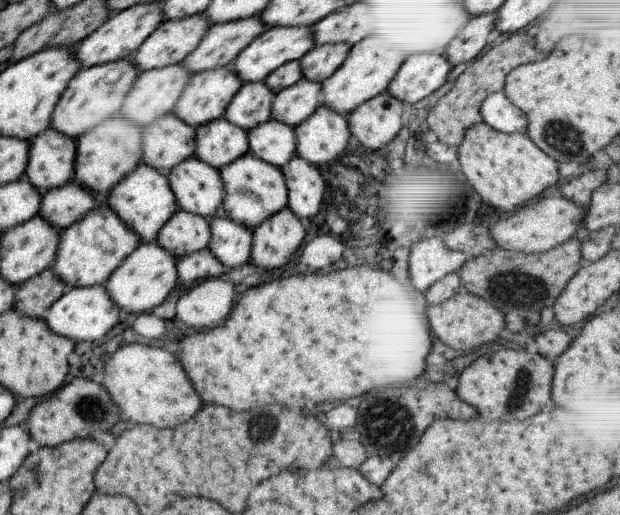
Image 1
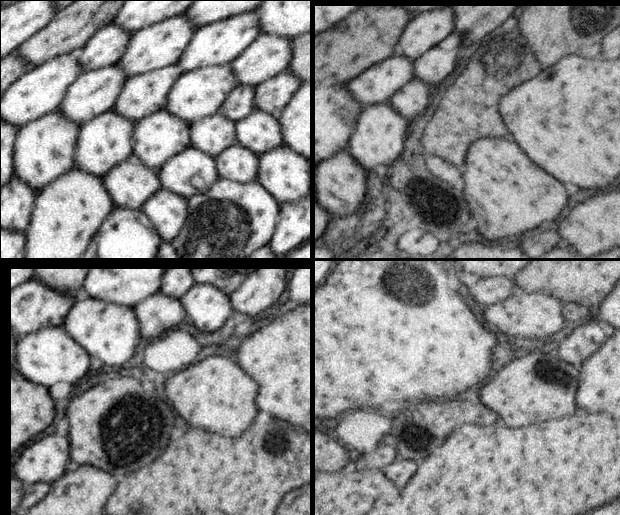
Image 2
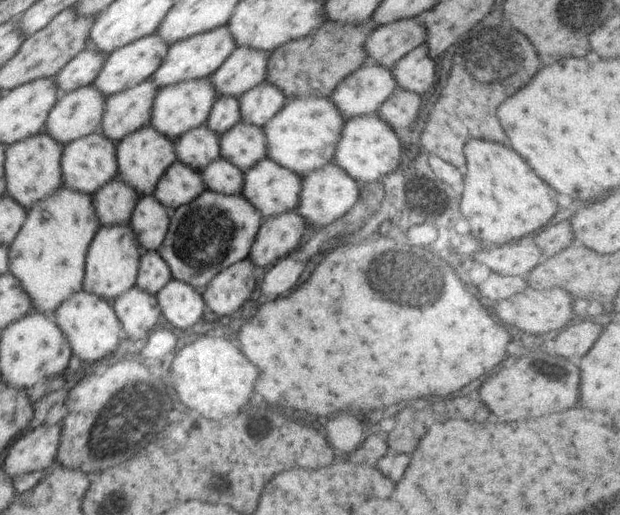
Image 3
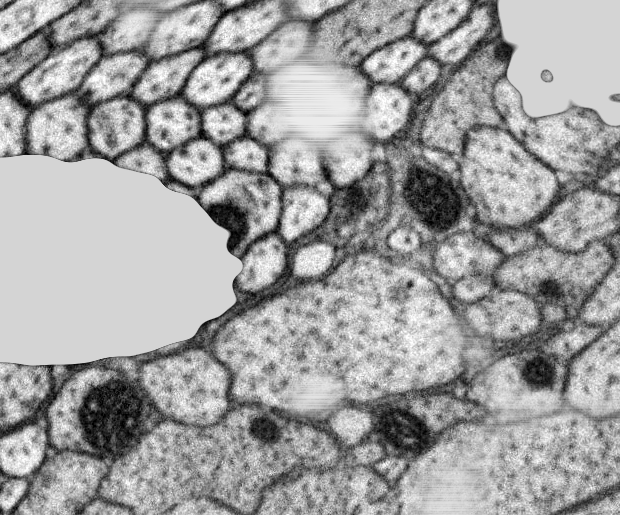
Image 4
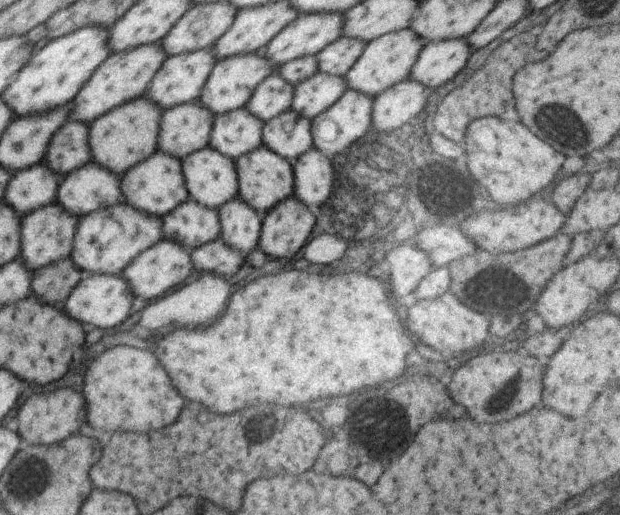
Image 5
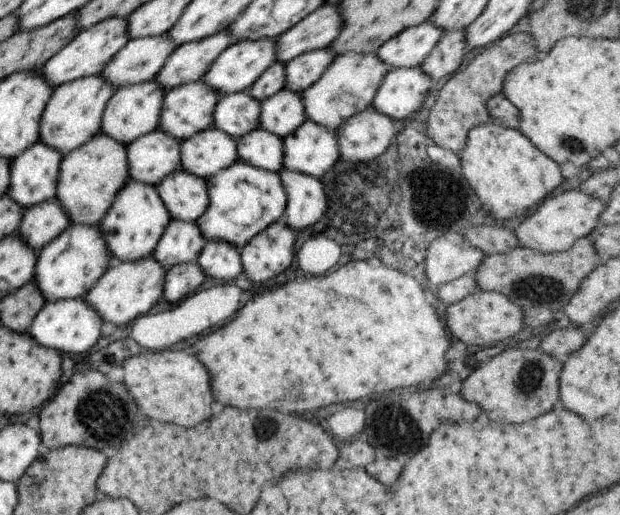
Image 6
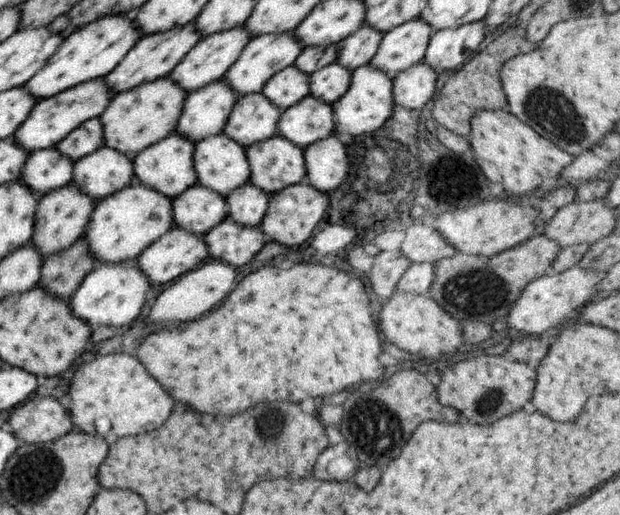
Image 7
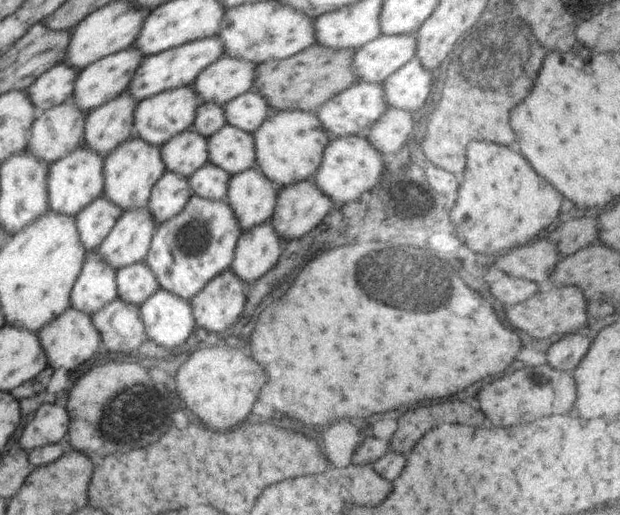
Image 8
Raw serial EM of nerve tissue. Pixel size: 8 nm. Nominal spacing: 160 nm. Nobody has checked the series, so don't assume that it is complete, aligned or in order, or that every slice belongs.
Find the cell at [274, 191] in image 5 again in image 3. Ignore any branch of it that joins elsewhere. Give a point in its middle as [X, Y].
[216, 231]

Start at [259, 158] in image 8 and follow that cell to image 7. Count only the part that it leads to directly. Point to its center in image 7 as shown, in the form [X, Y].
[401, 48]

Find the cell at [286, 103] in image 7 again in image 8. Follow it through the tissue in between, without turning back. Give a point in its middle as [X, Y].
[186, 154]

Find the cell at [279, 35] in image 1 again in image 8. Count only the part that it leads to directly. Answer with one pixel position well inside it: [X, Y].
[158, 119]

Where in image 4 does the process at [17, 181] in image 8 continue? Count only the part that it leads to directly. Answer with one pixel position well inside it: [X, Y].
[57, 130]

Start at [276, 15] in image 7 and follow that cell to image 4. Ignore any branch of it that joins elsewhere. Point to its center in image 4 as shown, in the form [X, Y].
[165, 78]

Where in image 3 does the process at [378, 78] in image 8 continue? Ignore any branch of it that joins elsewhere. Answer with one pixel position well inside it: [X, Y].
[389, 42]

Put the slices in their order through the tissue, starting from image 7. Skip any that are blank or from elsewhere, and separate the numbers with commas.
7, 5, 1, 6, 4, 2, 3, 8

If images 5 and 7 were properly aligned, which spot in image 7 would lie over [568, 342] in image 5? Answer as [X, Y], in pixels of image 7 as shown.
[564, 348]

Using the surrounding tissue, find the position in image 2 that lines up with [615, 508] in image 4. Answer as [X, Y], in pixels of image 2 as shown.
[619, 511]

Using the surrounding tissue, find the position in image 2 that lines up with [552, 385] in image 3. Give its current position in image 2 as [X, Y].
[554, 392]

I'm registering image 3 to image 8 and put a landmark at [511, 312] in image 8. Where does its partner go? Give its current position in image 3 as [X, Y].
[512, 308]

